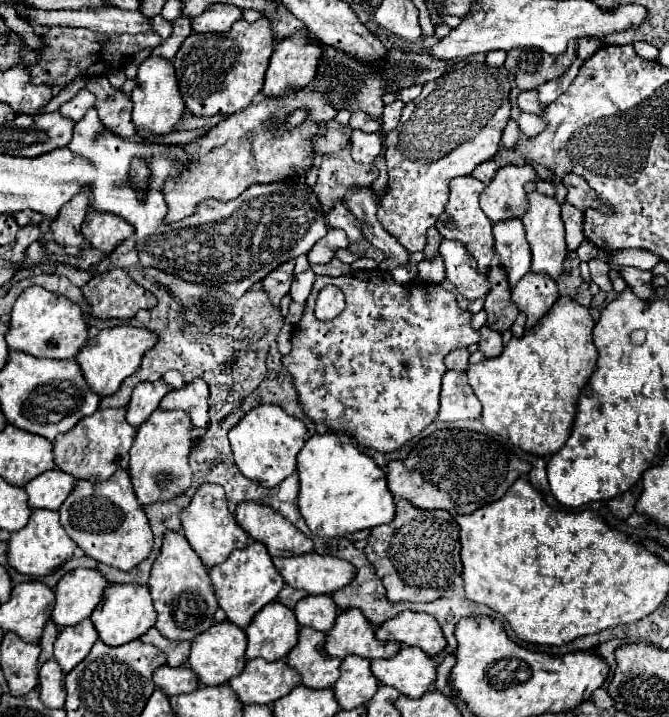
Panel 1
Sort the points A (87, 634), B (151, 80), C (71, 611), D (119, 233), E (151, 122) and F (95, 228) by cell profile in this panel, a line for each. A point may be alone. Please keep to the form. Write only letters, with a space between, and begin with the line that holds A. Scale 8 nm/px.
A
B E
C
D F

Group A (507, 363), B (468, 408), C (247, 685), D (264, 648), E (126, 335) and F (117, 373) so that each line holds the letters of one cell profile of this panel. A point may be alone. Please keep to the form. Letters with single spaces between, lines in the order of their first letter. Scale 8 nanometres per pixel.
A
B
C
D
E F

